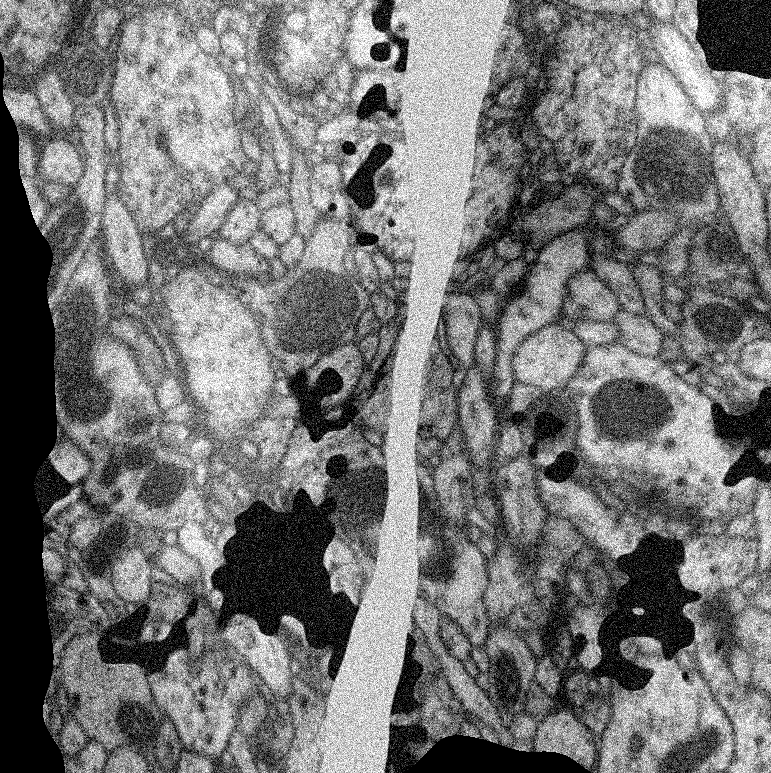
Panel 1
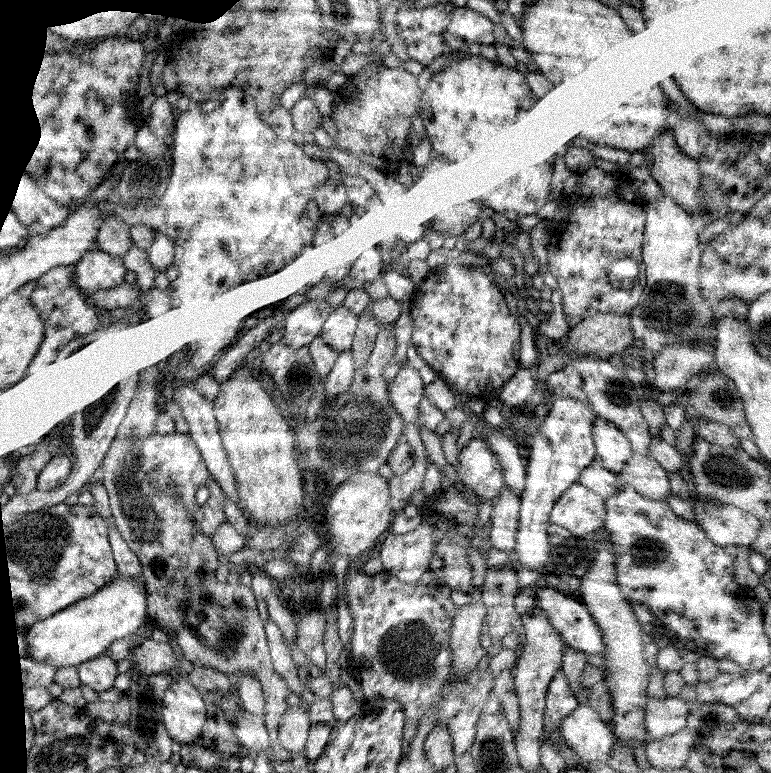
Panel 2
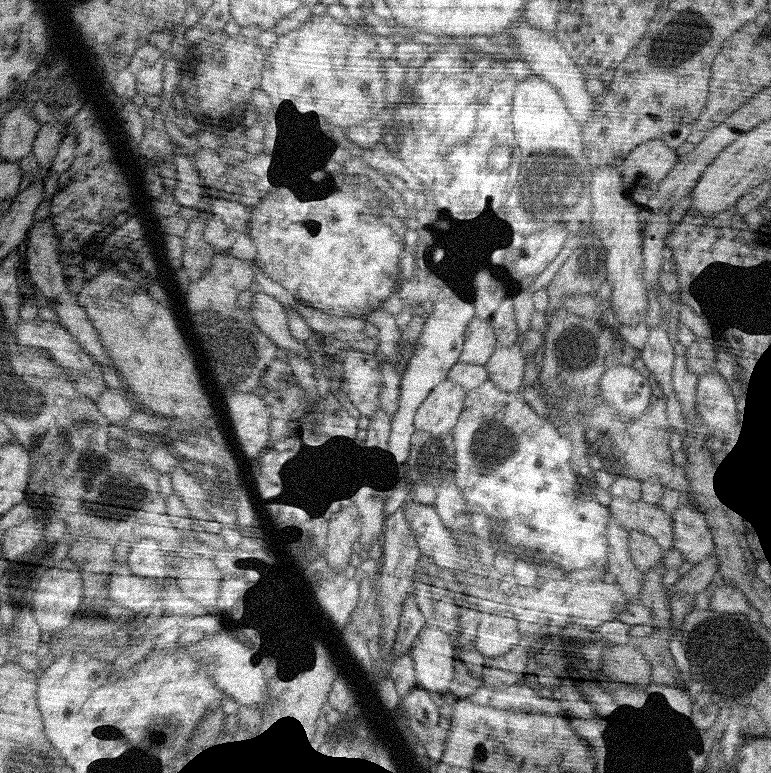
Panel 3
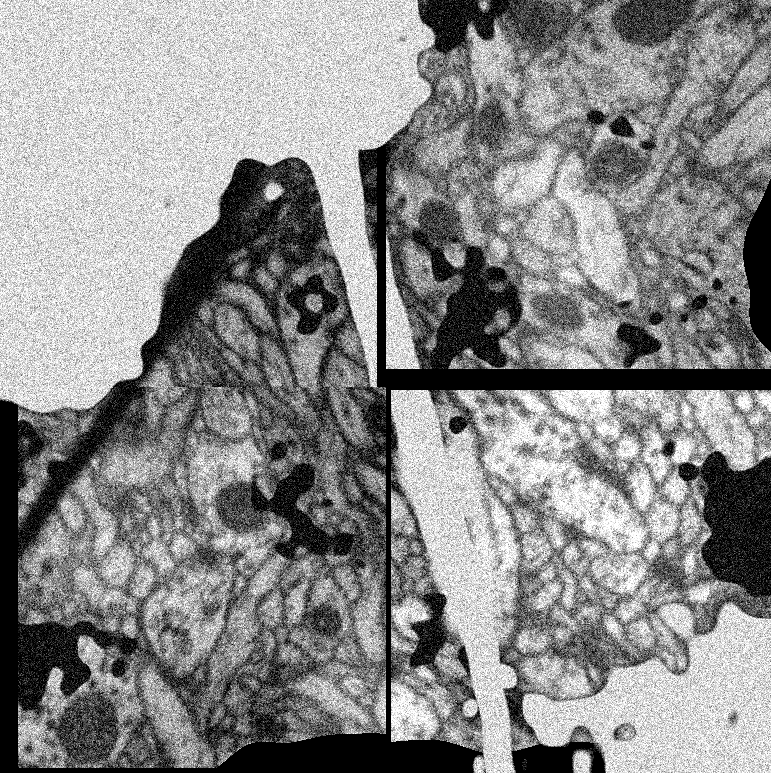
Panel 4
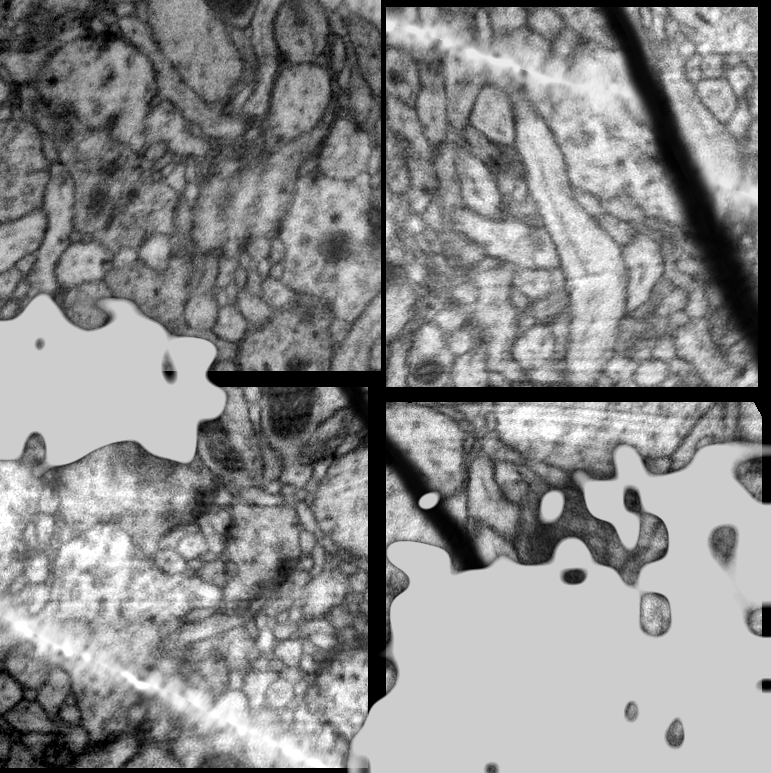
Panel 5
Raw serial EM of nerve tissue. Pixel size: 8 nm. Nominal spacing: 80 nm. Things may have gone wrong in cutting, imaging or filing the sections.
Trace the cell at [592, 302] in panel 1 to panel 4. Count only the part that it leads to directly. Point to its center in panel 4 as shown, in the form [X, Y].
[423, 272]

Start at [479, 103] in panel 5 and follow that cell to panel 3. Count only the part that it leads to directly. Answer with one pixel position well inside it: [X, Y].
[439, 412]

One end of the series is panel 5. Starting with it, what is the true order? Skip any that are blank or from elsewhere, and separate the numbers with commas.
5, 4, 2, 3, 1

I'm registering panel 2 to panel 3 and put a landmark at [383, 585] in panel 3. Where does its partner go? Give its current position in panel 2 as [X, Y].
[524, 668]

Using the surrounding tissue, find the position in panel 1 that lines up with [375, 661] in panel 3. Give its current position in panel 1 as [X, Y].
[529, 647]

